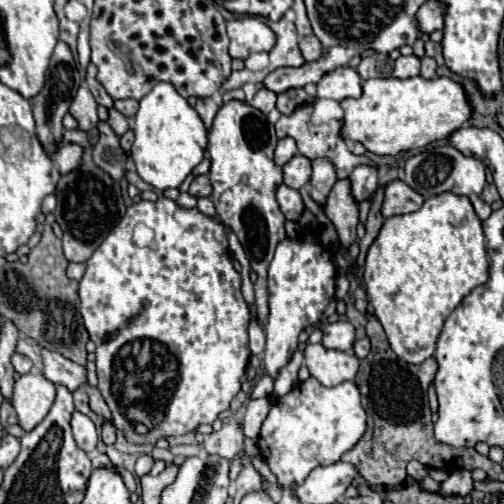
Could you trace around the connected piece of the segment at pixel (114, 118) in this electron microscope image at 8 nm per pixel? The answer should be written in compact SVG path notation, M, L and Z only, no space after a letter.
M109 109L107 123L111 125L111 129L115 131L117 137L121 137L121 135L125 135L129 131L129 119L123 113L119 113L117 109Z

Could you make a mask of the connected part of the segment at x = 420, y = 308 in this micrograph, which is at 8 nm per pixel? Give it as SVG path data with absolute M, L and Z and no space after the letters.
M441 193L425 199L419 211L407 215L389 217L373 245L369 247L367 261L363 267L363 283L369 303L375 309L375 317L381 321L391 349L399 359L407 363L423 363L433 357L437 337L443 329L449 313L469 295L475 287L489 279L489 259L485 251L485 235L481 229L481 219L473 211L469 197L459 197L451 193Z

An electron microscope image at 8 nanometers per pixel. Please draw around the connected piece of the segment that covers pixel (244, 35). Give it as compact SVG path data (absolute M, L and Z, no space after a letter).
M242 15L227 23L231 39L229 55L233 59L247 59L257 51L271 51L277 37L259 16Z

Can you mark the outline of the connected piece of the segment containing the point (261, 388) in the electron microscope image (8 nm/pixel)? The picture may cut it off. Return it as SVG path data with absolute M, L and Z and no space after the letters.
M264 372L259 375L259 381L255 385L251 393L251 399L271 395L274 387L274 381Z

